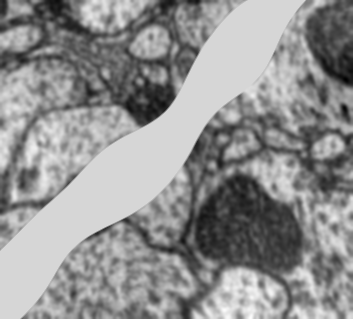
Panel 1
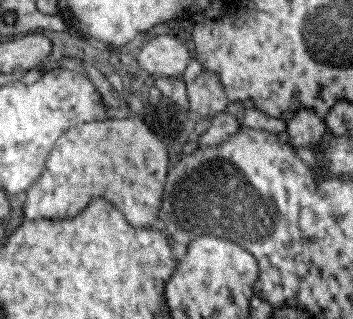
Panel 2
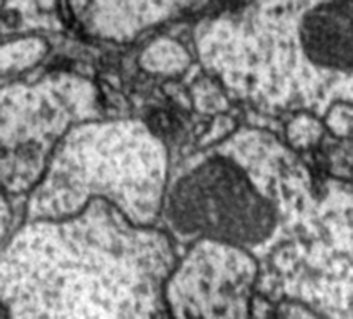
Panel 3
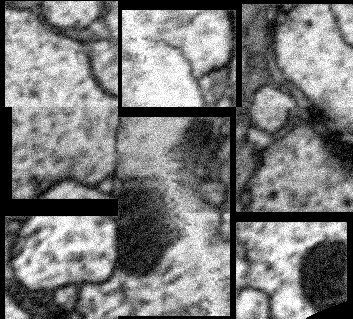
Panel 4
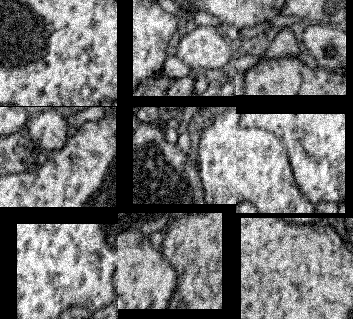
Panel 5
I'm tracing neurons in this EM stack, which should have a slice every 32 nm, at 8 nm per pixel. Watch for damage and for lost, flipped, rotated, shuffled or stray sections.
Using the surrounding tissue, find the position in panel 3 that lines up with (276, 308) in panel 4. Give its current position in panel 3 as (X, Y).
(351, 99)

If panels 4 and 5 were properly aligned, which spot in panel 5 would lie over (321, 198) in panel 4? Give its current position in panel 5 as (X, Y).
(84, 32)

